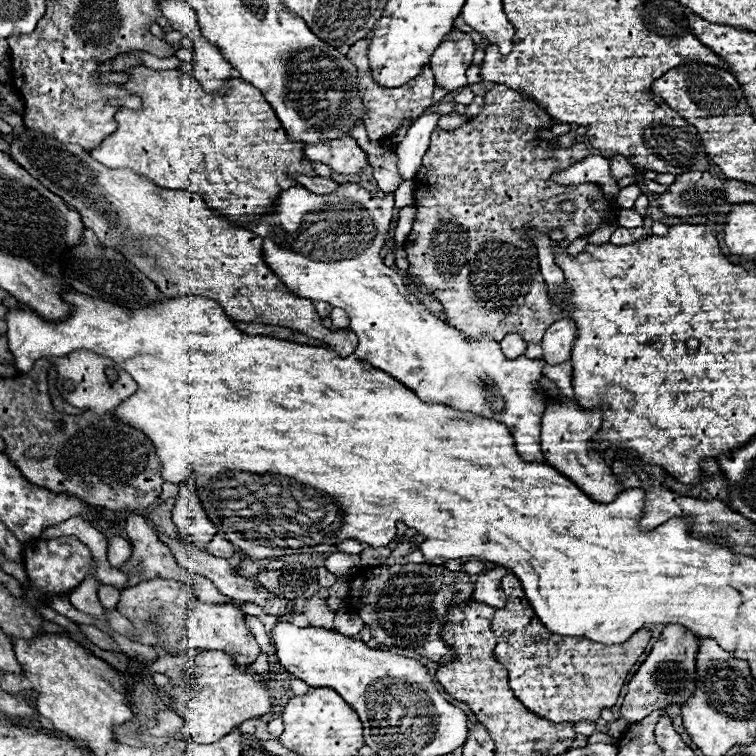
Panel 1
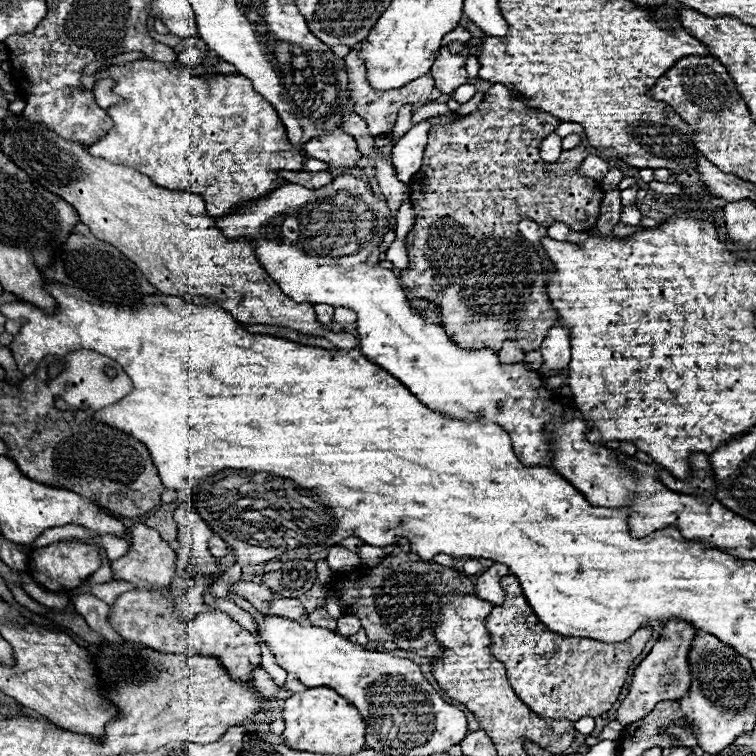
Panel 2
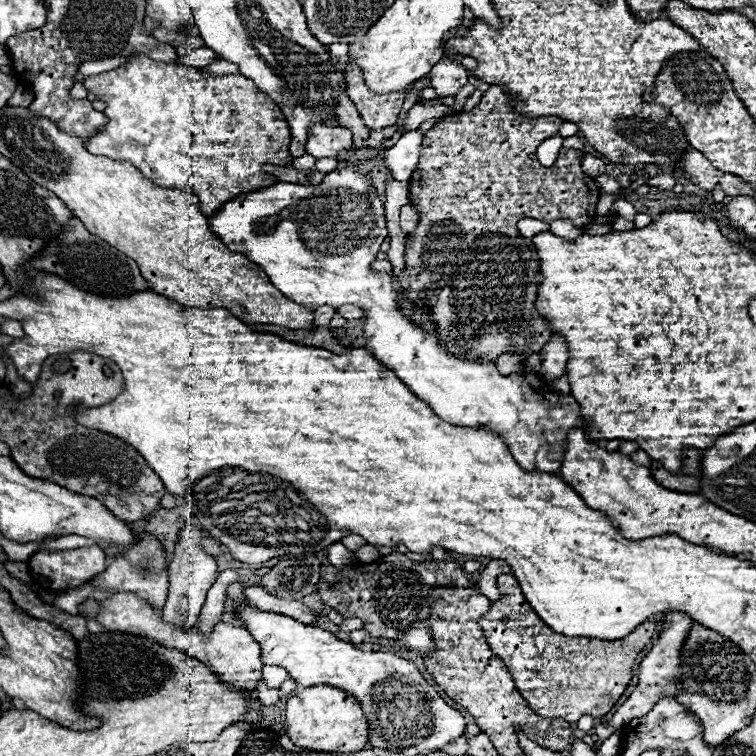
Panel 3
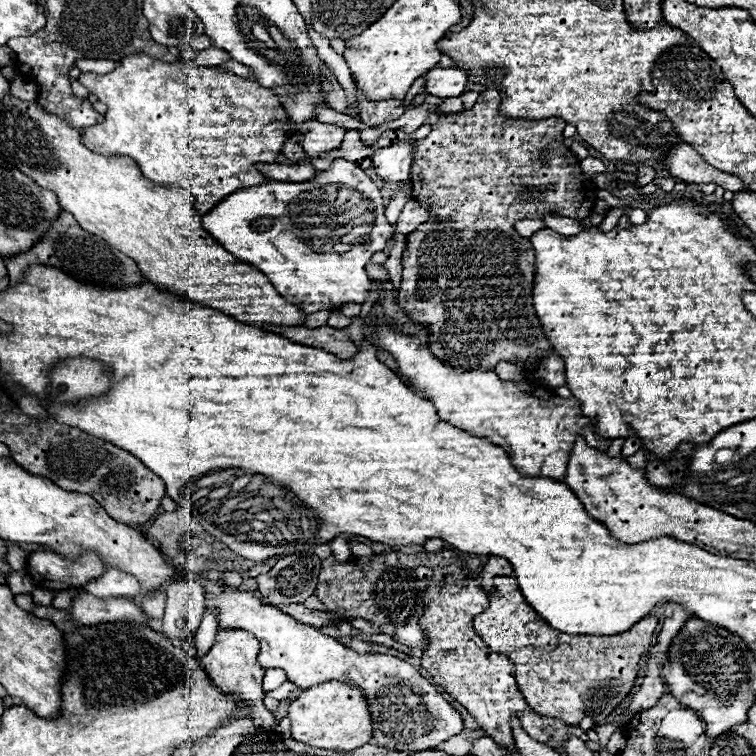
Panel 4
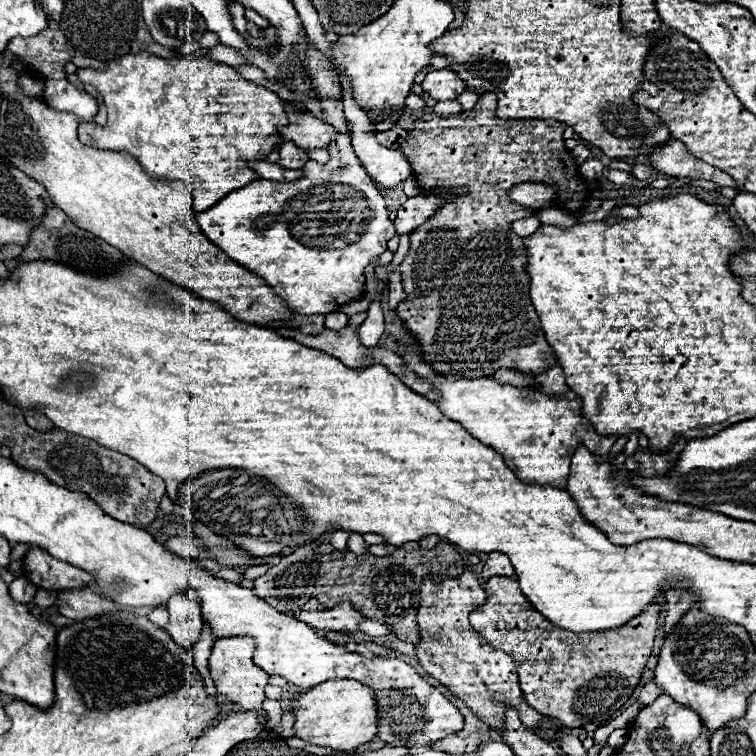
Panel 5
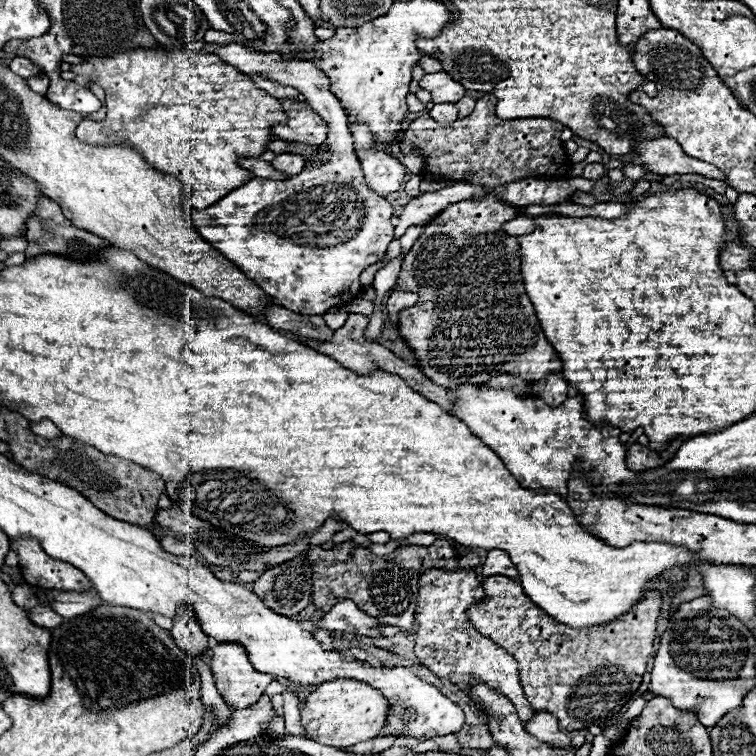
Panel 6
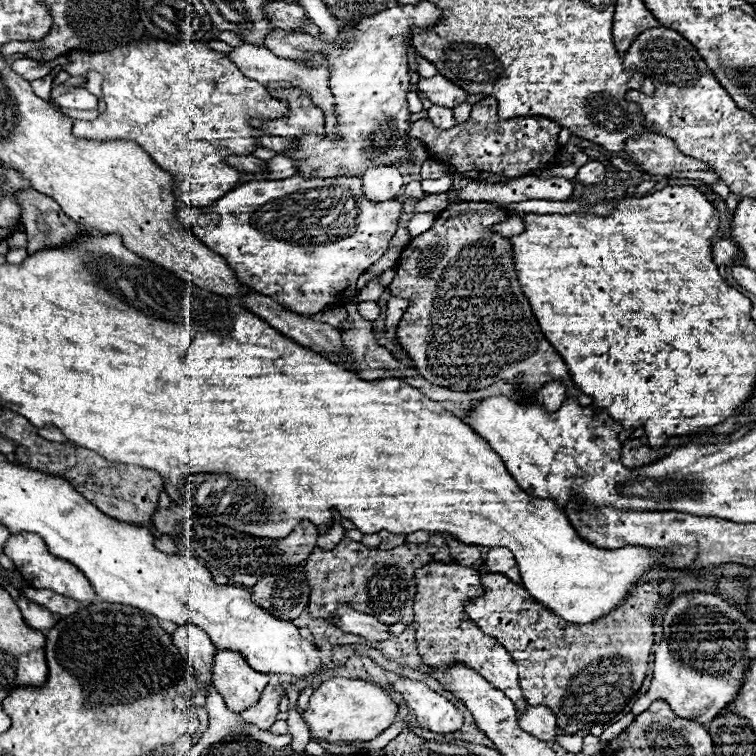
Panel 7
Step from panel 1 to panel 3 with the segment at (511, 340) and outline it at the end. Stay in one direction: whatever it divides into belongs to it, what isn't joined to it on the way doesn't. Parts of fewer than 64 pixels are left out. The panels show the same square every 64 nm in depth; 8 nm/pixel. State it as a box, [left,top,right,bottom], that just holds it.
[496,352,524,376]

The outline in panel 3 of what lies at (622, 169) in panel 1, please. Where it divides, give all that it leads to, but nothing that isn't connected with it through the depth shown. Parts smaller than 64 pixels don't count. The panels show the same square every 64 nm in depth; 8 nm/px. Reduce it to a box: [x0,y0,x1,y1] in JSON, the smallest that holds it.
[596,174,620,194]

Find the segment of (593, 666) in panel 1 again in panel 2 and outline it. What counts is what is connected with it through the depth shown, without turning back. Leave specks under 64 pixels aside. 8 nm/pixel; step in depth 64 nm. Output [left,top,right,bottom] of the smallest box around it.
[484,576,652,722]

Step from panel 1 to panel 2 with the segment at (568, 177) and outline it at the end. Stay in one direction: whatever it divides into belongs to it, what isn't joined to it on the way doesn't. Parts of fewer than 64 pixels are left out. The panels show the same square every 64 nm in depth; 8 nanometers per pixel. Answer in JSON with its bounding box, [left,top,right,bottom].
[580,156,608,180]

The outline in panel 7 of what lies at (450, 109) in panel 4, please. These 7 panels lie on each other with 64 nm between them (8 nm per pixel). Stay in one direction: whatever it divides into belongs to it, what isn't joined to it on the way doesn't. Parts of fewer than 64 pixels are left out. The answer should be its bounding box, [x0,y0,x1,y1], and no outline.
[428,106,456,128]

